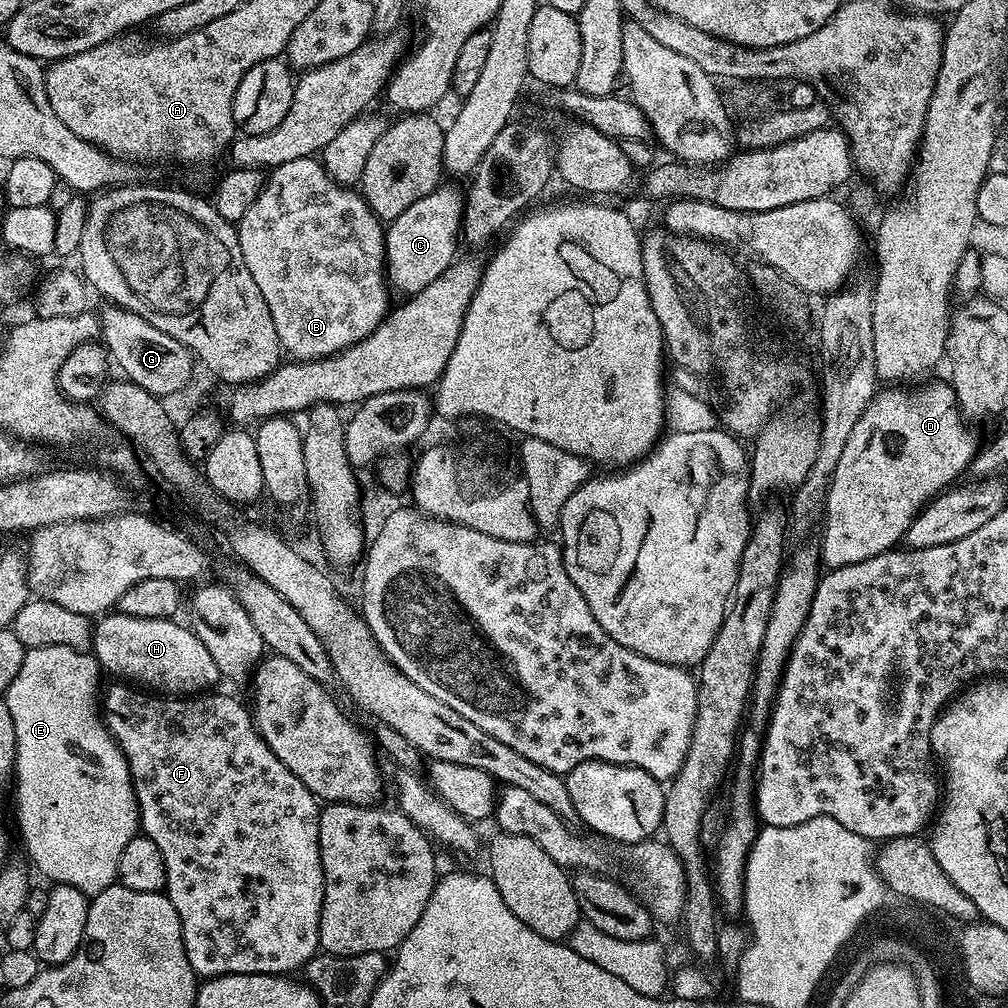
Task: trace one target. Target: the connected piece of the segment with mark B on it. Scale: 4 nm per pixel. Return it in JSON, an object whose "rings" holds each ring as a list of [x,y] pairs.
{"rings":[[[307,156],[306,158],[294,158],[294,162],[286,162],[271,169],[267,173],[264,189],[258,194],[258,198],[242,214],[238,222],[236,233],[242,246],[242,258],[254,274],[254,282],[258,282],[258,290],[262,290],[262,298],[266,298],[266,306],[270,306],[270,318],[274,318],[274,330],[278,330],[280,347],[285,353],[288,352],[293,361],[322,360],[326,356],[333,356],[344,348],[349,348],[352,344],[357,344],[362,338],[366,338],[379,325],[384,323],[385,316],[390,311],[388,304],[388,292],[390,285],[386,279],[386,265],[384,262],[384,233],[385,225],[370,210],[370,206],[364,201],[364,197],[359,191],[351,187],[344,187],[337,184],[329,176],[324,165],[319,159]]]}

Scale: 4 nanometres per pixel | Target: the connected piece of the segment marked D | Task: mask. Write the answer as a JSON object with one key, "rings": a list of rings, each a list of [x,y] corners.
{"rings":[[[948,382],[923,384],[916,386],[921,388],[914,389],[912,396],[896,392],[900,390],[877,391],[851,430],[829,484],[822,513],[824,541],[819,541],[818,547],[825,569],[866,562],[866,558],[895,549],[903,541],[910,522],[914,522],[920,509],[949,486],[955,485],[959,481],[956,479],[969,471],[969,464],[978,451],[978,443],[956,403],[956,392]]]}

